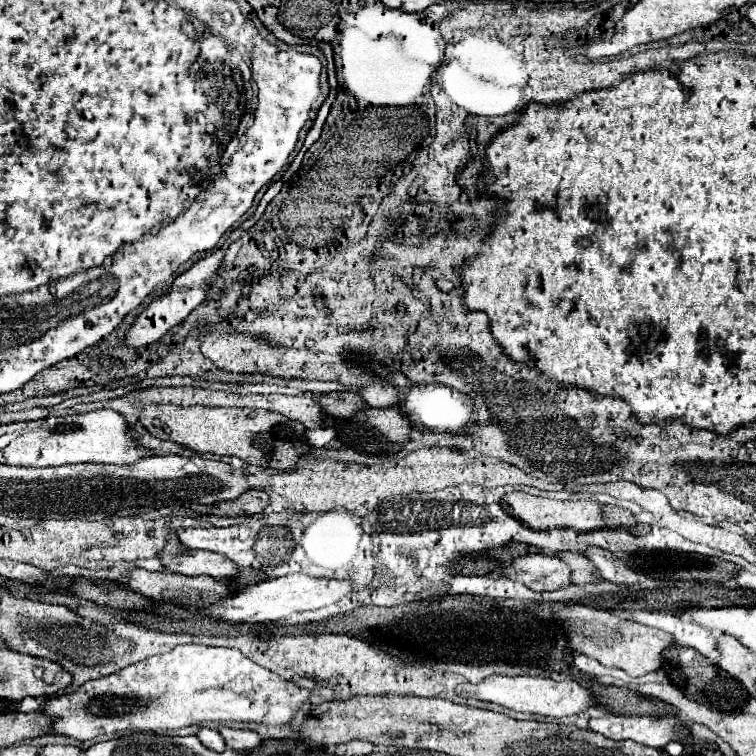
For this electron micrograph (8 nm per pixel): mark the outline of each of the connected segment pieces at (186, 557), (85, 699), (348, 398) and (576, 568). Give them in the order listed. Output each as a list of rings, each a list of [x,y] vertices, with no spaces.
[[[170,537],[168,547],[164,547],[160,559],[168,571],[180,575],[208,575],[214,579],[230,579],[238,573],[238,565],[228,557],[212,551],[188,551],[176,537]]]
[[[178,645],[166,655],[88,681],[74,693],[50,697],[42,713],[54,717],[52,733],[86,741],[102,733],[110,735],[126,729],[162,733],[200,725],[202,721],[288,725],[308,695],[308,689],[284,681],[236,649]]]
[[[354,391],[320,395],[320,405],[328,415],[338,417],[338,419],[350,419],[350,417],[354,417],[354,413],[364,411],[368,407],[366,401]]]
[[[560,553],[560,559],[564,559],[568,567],[572,569],[572,581],[576,585],[588,585],[588,583],[602,581],[598,569],[592,565],[592,561],[588,561],[588,557],[578,555],[578,553]]]

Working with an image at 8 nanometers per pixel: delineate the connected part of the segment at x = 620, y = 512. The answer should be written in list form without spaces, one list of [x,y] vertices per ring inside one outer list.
[[[604,507],[604,515],[608,517],[608,527],[616,527],[616,529],[628,529],[628,525],[634,523],[634,515],[626,509],[618,509],[618,507]]]

